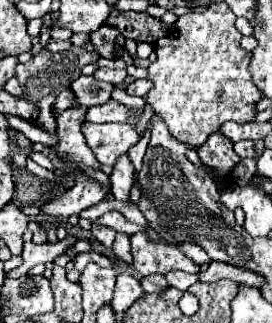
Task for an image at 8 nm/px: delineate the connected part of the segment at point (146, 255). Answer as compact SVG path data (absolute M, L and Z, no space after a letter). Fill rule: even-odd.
M144 231L134 233L132 241L132 265L138 277L146 277L152 273L168 273L172 269L182 269L186 273L198 273L198 265L192 263L184 253L180 253L174 245L154 243L150 241Z

